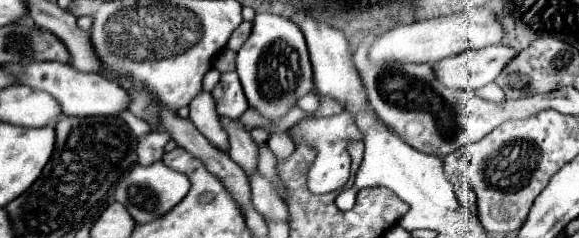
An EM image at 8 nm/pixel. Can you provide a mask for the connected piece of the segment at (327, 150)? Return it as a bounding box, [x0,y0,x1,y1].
[287,113,361,193]

